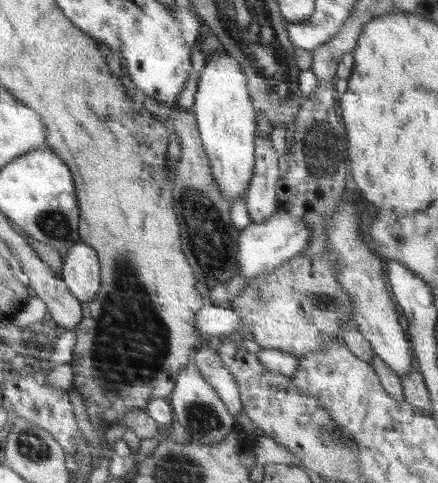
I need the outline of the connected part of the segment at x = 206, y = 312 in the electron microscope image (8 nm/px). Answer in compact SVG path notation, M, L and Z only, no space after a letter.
M215 304L197 312L197 332L203 340L208 341L215 335L231 335L239 331L241 325L239 314L232 307L223 308Z

